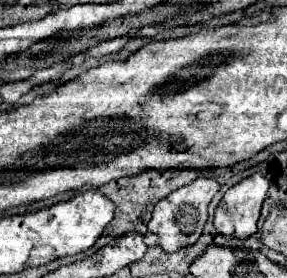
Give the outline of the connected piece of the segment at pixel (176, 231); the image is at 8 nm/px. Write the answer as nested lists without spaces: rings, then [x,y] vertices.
[[[198,177],[196,181],[184,185],[182,189],[176,189],[174,193],[170,193],[168,197],[164,197],[162,201],[156,203],[152,219],[148,223],[148,231],[158,237],[158,243],[166,253],[174,253],[174,251],[190,247],[198,241],[198,237],[202,235],[204,223],[208,219],[208,205],[218,189],[220,189],[220,185],[214,179]]]

